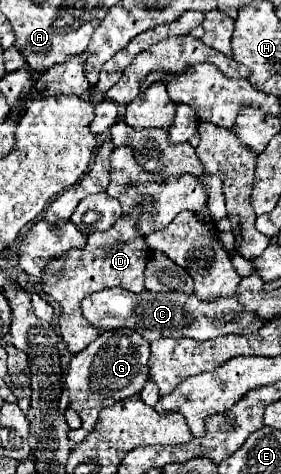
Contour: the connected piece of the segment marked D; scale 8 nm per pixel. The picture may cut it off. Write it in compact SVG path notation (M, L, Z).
M120 217L108 231L92 233L86 237L86 245L82 249L68 251L66 255L52 259L48 267L42 271L42 291L50 295L58 305L58 329L64 345L72 355L84 351L102 331L90 325L80 311L80 301L94 291L102 291L108 287L122 287L126 291L140 293L144 291L144 261L148 261L148 245L140 235L136 235L136 227L132 227L132 219Z

